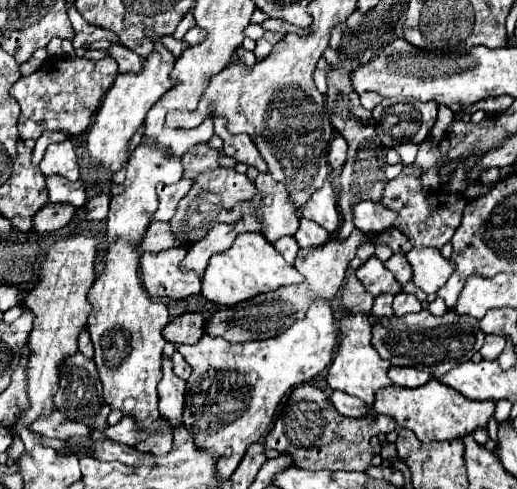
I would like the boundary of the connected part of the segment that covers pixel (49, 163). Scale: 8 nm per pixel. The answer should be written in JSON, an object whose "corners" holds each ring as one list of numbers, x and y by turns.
{"corners":[[70,141,62,143,52,143,46,149,44,159,40,161,42,173,48,175,62,175,70,181,78,179,78,159,74,153,74,145]]}

